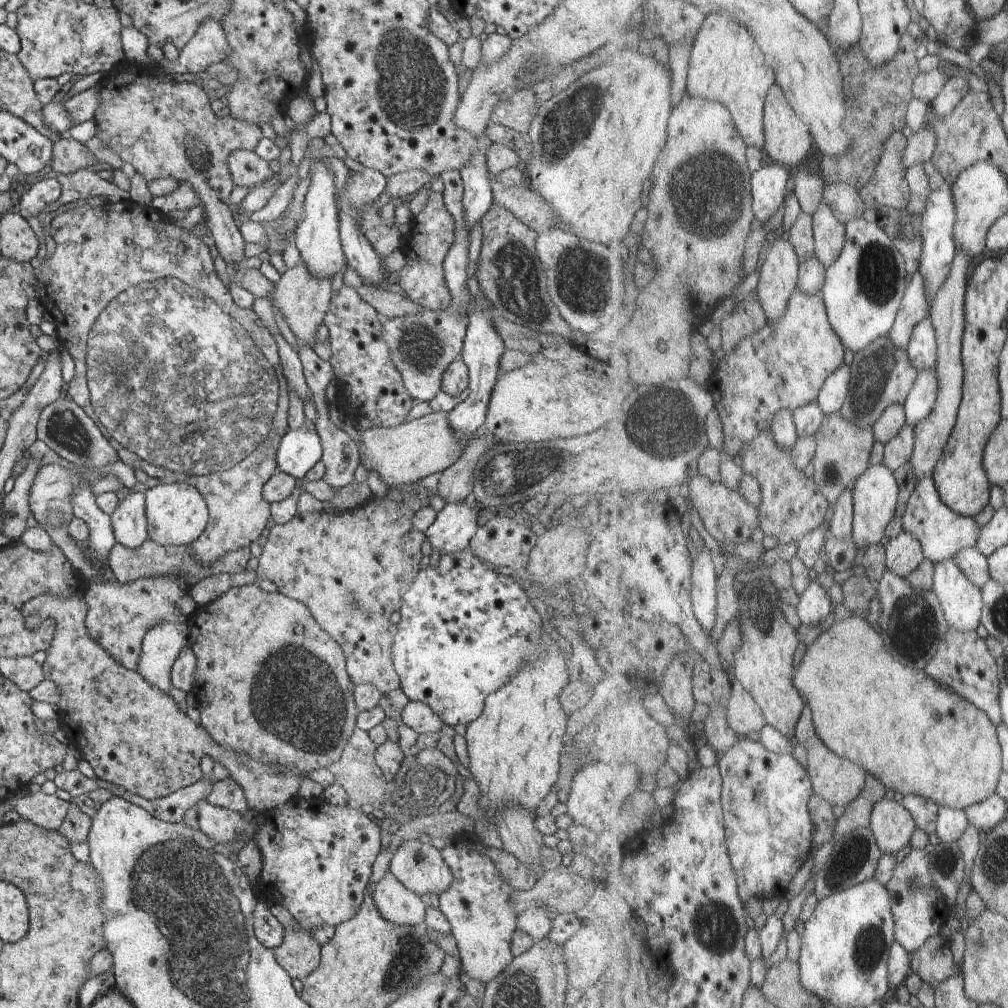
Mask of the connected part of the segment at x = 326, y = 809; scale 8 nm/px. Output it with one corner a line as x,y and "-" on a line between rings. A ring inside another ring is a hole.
316,797
311,800
304,800
298,798
294,801
284,803
273,811
266,811
263,813
263,820
258,824
258,828
252,831
252,838
256,841
257,846
261,850
261,859
263,860
263,868
261,870
261,876
259,878
264,886
264,890
272,892
274,900
280,902
281,905
285,906
290,914
299,922
304,929
314,931
316,928
322,926
338,926
341,922
352,918
356,911
360,908
363,903
365,891
368,888
368,881
371,875
371,868
375,858
380,852
380,839
381,833
379,832
379,826
368,819
366,811
364,814
359,810
354,810
344,807
335,807
332,805
326,805
326,802
321,797

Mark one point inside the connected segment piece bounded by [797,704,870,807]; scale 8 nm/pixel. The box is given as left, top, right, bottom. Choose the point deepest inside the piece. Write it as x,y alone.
841,780

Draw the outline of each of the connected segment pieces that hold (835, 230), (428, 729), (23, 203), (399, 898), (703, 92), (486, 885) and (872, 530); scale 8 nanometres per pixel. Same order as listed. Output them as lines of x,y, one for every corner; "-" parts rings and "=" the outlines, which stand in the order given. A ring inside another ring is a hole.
826,200
815,214
817,256
830,268
840,260
848,242
848,224
840,220
832,205
=
408,701
398,713
402,722
419,735
439,732
443,726
441,718
427,704
420,701
=
44,178
30,187
18,201
20,205
19,214
25,219
30,216
41,216
43,207
56,202
60,196
60,184
56,178
=
388,872
373,888
373,901
384,920
400,926
421,925
425,922
424,902
=
712,14
696,42
690,70
690,92
694,96
702,96
728,106
746,142
760,150
767,148
768,94
778,82
776,70
770,64
764,64
764,60
766,58
760,52
756,38
746,26
728,20
724,14
=
458,837
447,840
446,847
441,850
442,858
451,870
453,879
450,886
439,894
439,909
444,913
451,926
458,947
461,968
474,980
488,984
494,980
512,961
511,940
516,928
517,916
514,912
512,898
515,890
503,881
498,869
486,855
479,854
476,850
466,849
466,844
461,843
=
873,465
857,480
854,489
856,499
855,541
863,552
886,538
888,527
899,515
901,490
899,478
888,465

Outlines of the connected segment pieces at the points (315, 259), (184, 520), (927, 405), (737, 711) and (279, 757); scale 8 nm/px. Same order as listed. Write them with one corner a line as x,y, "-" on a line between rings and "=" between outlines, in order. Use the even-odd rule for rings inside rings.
314,159
309,172
310,186
304,198
303,215
294,231
295,245
300,251
305,267
314,278
333,278
337,272
344,270
347,263
339,235
336,182
334,174
326,168
323,159
=
163,482
152,488
143,488
148,536
159,545
189,545
204,532
209,519
205,498
190,485
=
925,370
920,373
919,381
915,384
907,406
907,419
910,425
918,426
936,410
941,391
938,371
=
736,680
734,686
734,694
728,706
731,728
741,735
761,731
769,724
763,708
742,682
=
257,582
249,583
241,587
232,587
206,606
197,607
186,618
186,623
189,626
189,646
197,658
193,692
200,711
200,722
214,742
239,755
247,755
256,761
270,765
280,764
288,770
304,772
307,775
318,769
327,769
333,762
340,760
340,754
357,724
358,712
353,698
355,684
349,677
347,660
341,646
335,638
322,630
304,603
280,594
278,591
273,593
264,591
260,589

